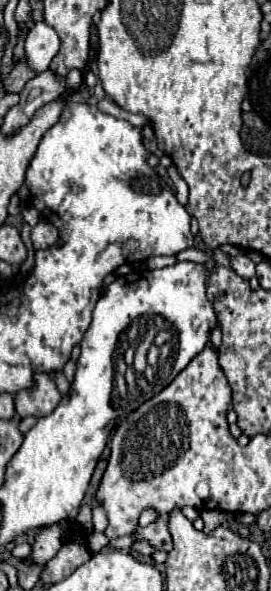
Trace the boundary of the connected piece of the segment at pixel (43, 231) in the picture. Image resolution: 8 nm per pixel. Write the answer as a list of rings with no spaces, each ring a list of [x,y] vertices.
[[[39,221],[33,229],[31,229],[31,241],[35,249],[47,249],[51,245],[55,245],[57,241],[57,229],[47,223],[47,221]]]

